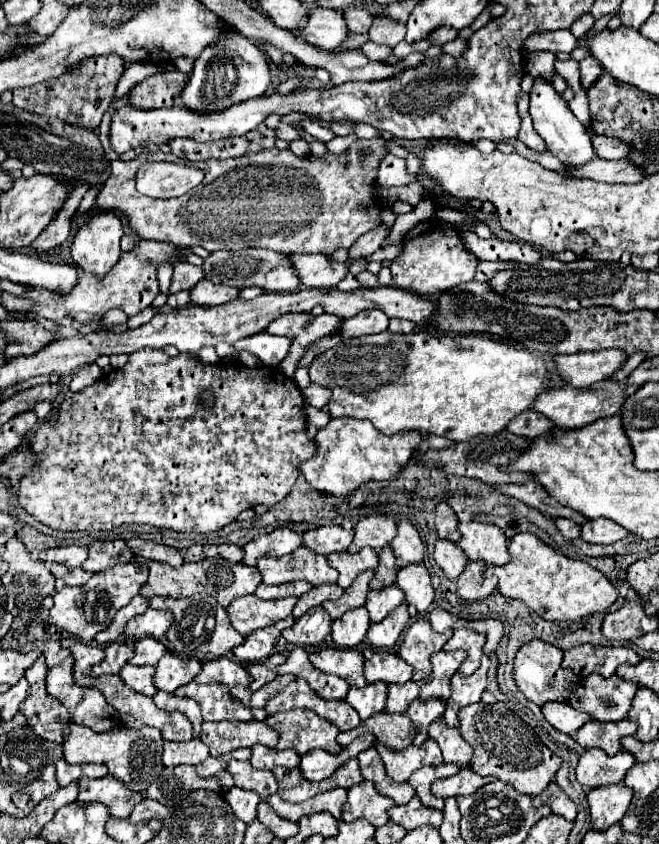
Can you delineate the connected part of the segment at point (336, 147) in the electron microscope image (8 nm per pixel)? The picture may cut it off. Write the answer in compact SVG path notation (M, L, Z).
M348 135L348 137L334 137L334 139L330 139L330 141L326 143L326 147L328 147L330 153L340 155L340 153L344 153L344 151L350 147L352 141L356 141L356 139L350 139L350 135Z

